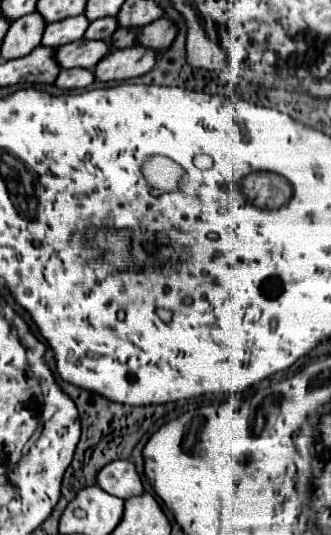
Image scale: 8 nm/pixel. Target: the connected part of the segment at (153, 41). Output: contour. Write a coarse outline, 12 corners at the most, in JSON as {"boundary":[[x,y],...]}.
{"boundary":[[170,19],[140,29],[138,43],[164,51],[172,45],[178,27]]}

